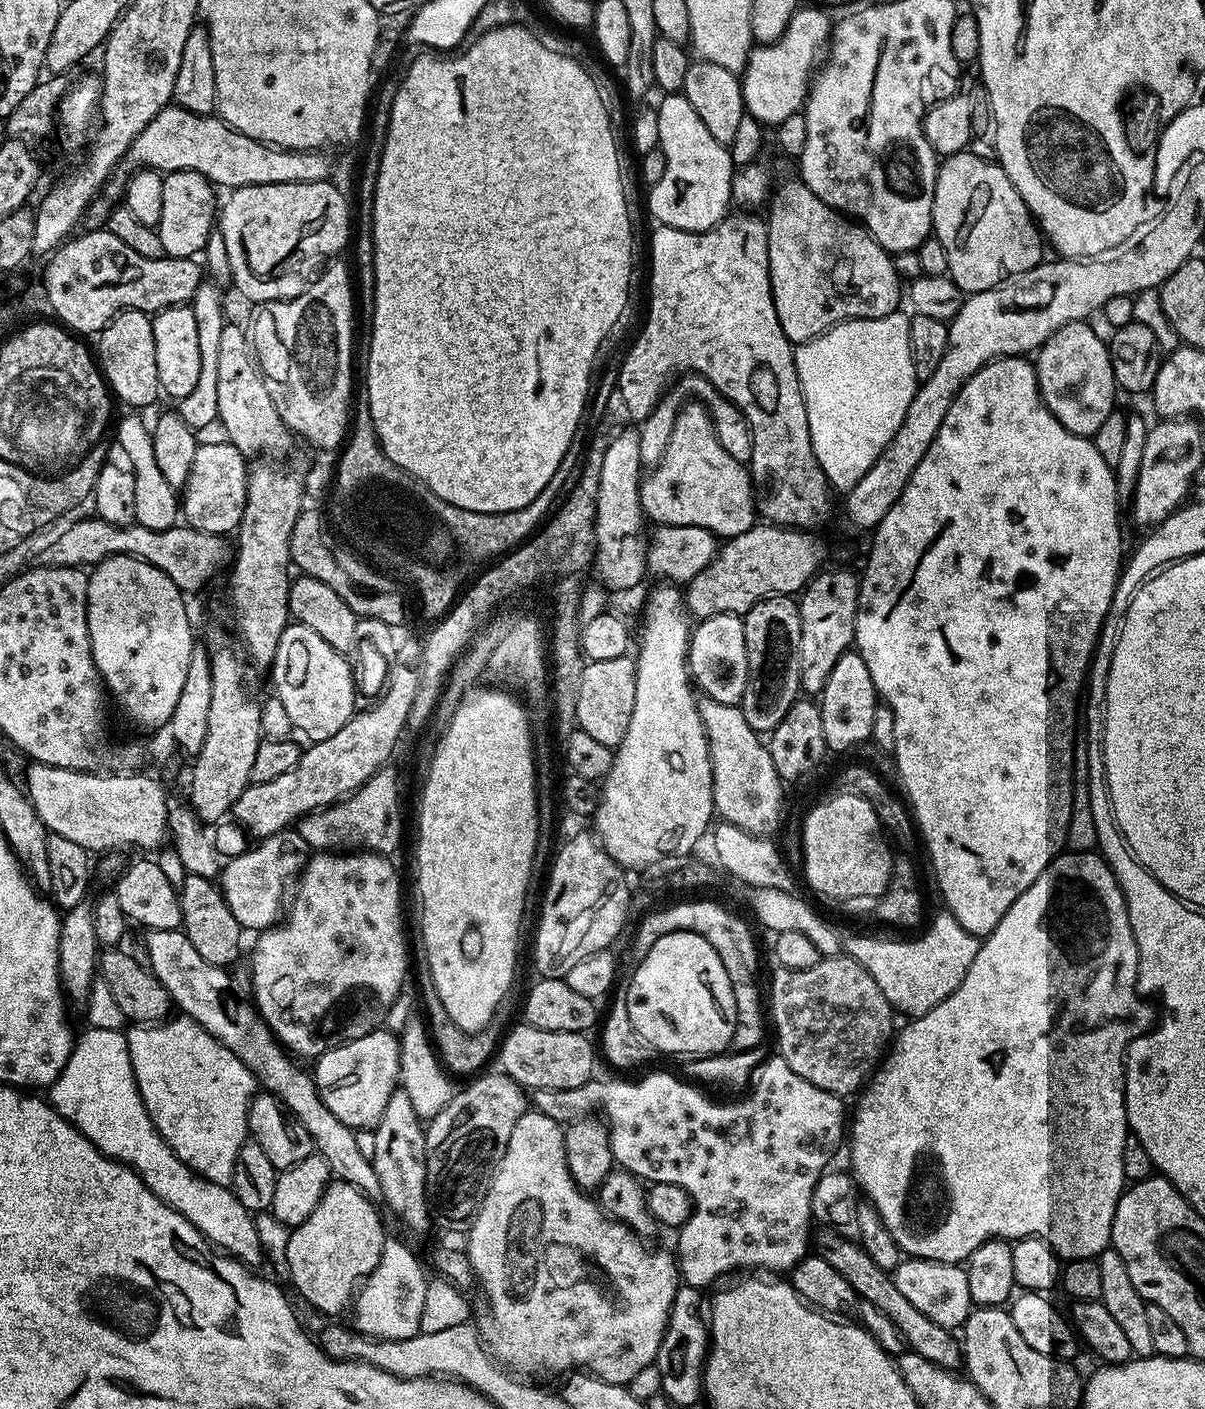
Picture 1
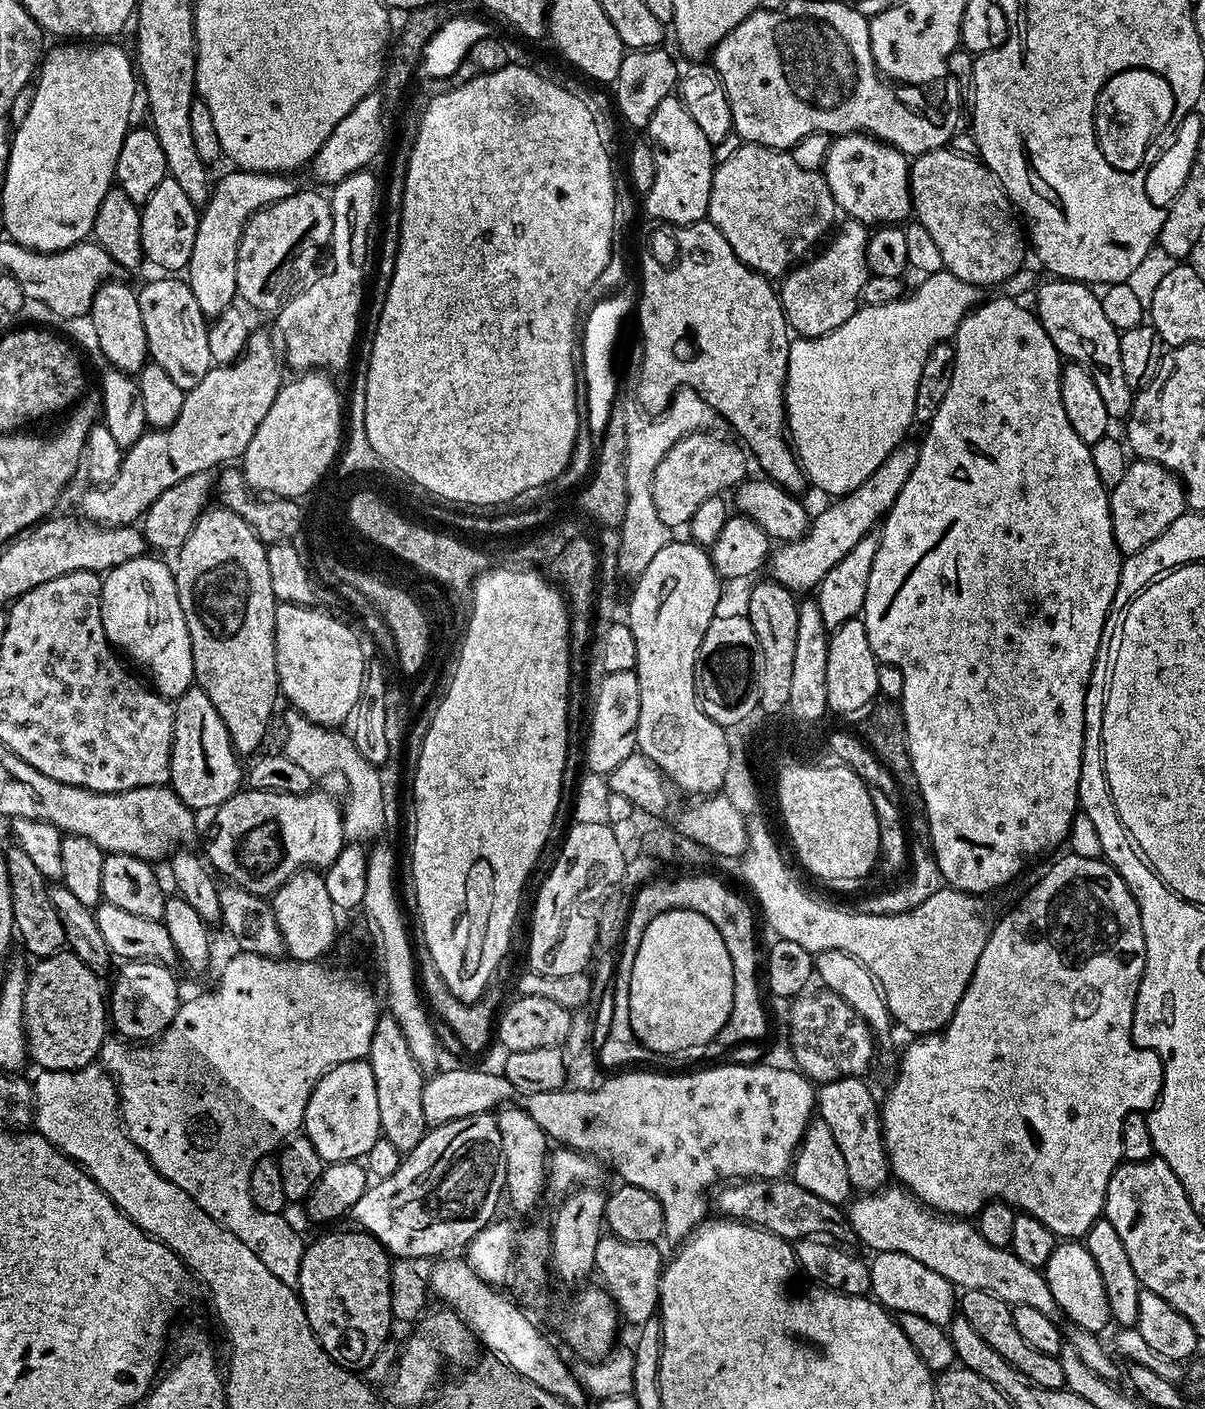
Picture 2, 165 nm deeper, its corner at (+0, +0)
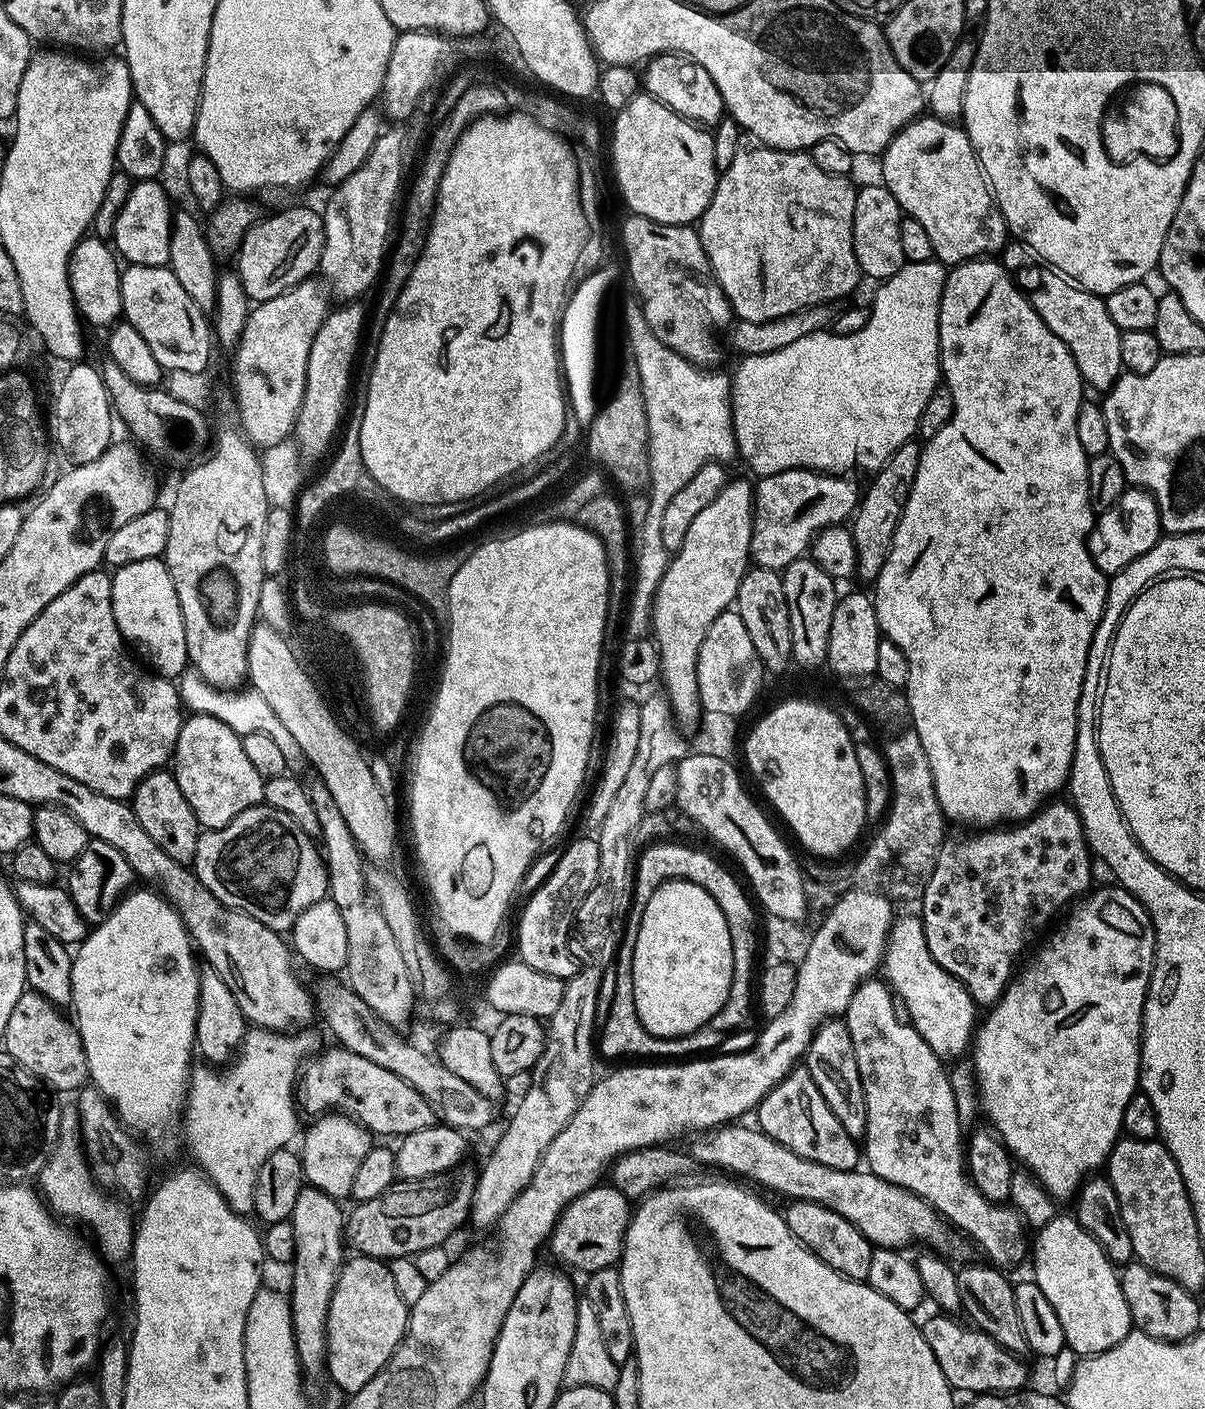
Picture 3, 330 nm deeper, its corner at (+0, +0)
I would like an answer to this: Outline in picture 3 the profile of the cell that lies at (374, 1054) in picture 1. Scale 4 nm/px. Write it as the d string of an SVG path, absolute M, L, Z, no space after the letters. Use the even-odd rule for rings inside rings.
M324 1114L311 1123L304 1136L304 1145L298 1148L305 1181L334 1200L347 1201L352 1194L354 1177L358 1175L358 1166L362 1166L362 1158L366 1158L374 1146L373 1133L343 1114Z

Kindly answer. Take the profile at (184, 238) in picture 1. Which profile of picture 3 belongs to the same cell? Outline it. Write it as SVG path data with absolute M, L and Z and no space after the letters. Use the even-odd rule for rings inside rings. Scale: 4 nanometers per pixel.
M159 179L137 180L133 183L130 194L126 198L126 206L122 206L110 237L121 261L159 268L167 265L170 258L170 234L174 207L172 208L171 202L168 201L167 190L160 183Z

